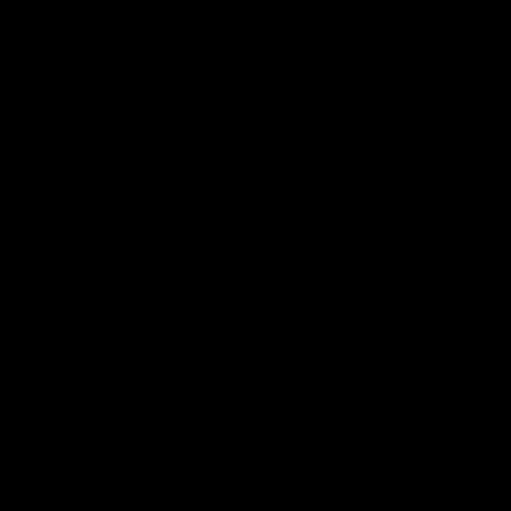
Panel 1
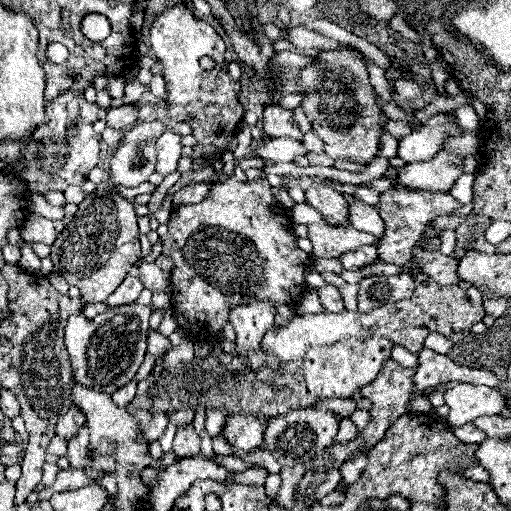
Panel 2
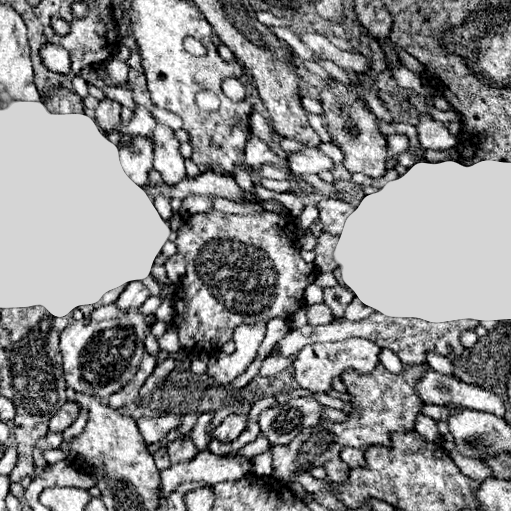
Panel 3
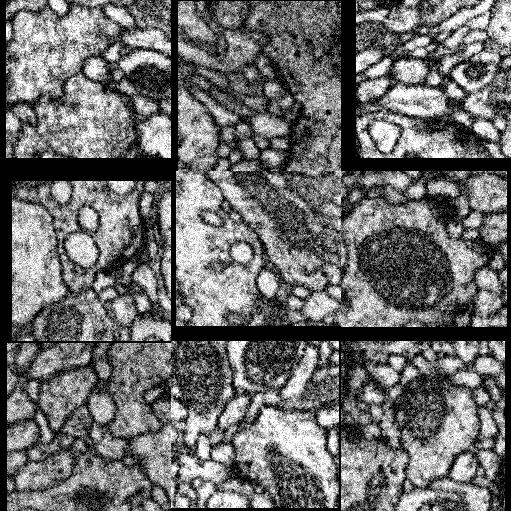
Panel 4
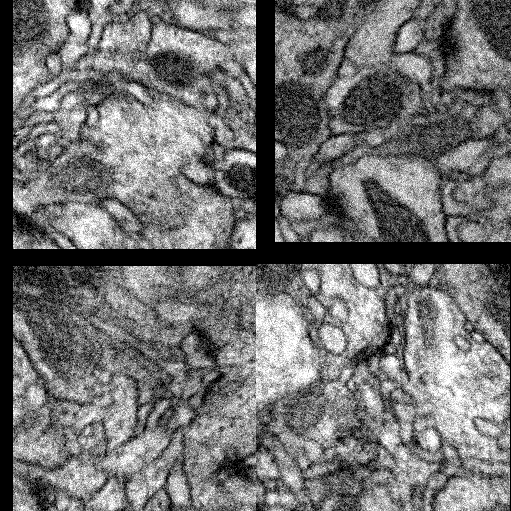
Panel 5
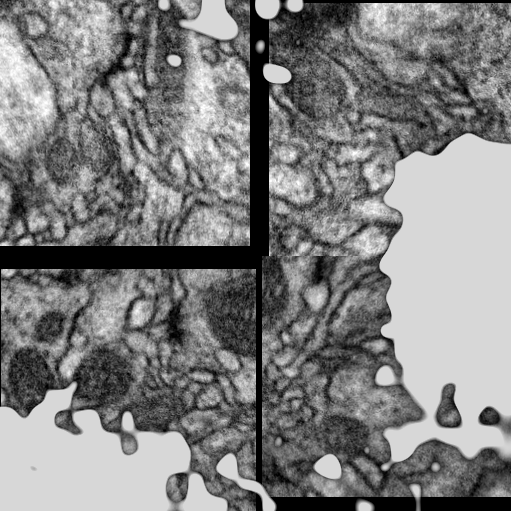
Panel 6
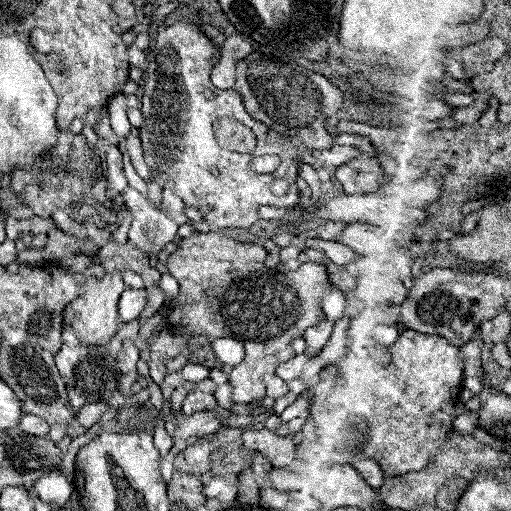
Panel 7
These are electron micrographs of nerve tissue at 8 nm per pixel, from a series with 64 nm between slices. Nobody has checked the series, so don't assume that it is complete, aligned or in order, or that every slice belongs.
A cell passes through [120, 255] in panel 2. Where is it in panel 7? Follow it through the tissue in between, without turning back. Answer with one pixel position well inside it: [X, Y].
[96, 318]

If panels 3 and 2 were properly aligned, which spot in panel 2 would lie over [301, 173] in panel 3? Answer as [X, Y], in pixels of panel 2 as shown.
[284, 162]

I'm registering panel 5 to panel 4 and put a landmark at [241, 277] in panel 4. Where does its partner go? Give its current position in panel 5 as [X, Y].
[490, 390]

